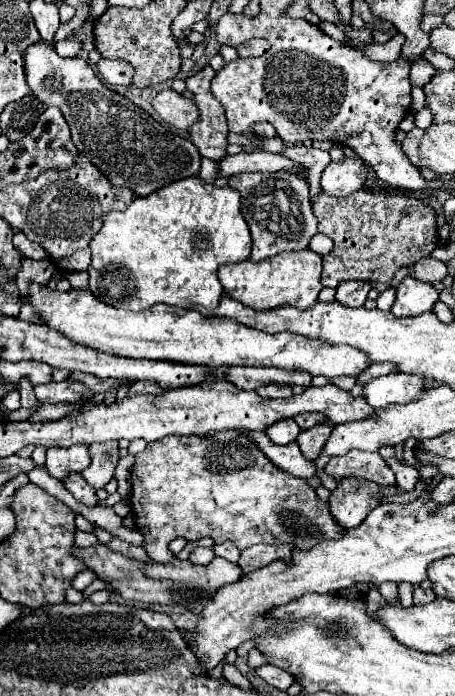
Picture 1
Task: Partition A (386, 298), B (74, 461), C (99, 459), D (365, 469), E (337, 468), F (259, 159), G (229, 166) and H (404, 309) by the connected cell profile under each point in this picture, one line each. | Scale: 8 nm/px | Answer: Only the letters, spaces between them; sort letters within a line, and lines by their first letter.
A
B
C
D E
F G
H

